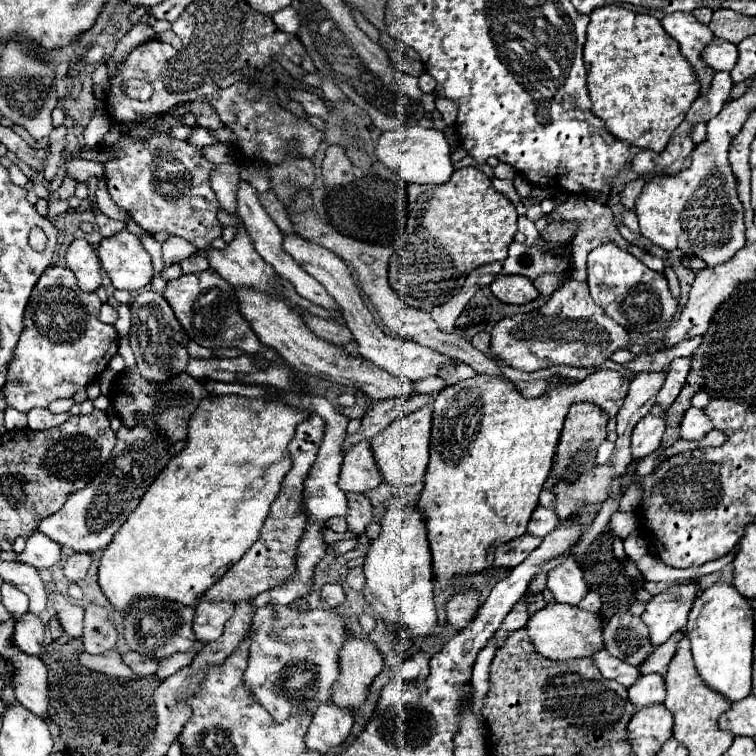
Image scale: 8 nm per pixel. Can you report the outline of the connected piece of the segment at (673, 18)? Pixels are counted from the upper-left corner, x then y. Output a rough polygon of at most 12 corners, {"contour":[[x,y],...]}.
{"contour":[[692,13],[664,15],[662,27],[680,43],[696,69],[702,93],[714,69],[702,63],[702,49],[714,39]]}

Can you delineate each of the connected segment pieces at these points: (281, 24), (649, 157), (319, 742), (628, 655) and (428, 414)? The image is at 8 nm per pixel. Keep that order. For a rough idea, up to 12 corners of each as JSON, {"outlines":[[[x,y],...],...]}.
{"outlines":[[[294,7],[272,15],[280,31],[296,35],[300,19]],[[682,123],[662,153],[640,151],[638,175],[676,175],[690,167],[696,143]],[[320,703],[306,745],[318,753],[342,745],[354,713]],[[630,611],[604,627],[606,649],[638,667],[650,653],[648,627]],[[432,407],[402,415],[370,441],[380,473],[424,479]]]}

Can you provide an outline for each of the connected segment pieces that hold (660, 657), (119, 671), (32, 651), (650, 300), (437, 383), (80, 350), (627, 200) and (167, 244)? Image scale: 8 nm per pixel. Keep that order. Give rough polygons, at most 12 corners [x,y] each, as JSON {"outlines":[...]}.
{"outlines":[[[682,633],[672,635],[644,661],[642,675],[664,677]],[[116,647],[104,655],[82,653],[84,667],[130,680],[131,671]],[[22,615],[14,641],[28,655],[42,653],[44,625],[36,615]],[[614,243],[590,251],[594,303],[630,331],[678,309],[666,277]],[[426,377],[414,383],[416,391],[436,395],[448,383],[440,377]],[[68,267],[32,289],[2,387],[28,413],[104,373],[118,331]],[[640,177],[624,187],[620,203],[634,209],[646,181]],[[168,237],[162,243],[164,265],[176,265],[198,253],[186,239]]]}

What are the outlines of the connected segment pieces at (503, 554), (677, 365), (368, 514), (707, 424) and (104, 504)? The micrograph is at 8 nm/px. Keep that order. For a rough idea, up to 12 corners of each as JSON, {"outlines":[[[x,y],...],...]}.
{"outlines":[[[522,535],[496,549],[496,567],[512,569],[540,539]],[[688,357],[674,359],[660,389],[658,405],[666,411],[678,397],[690,371]],[[346,493],[348,531],[362,535],[374,517],[364,495]],[[692,407],[680,425],[682,439],[702,439],[712,421]],[[120,427],[100,475],[38,531],[74,551],[112,541],[172,445]]]}

